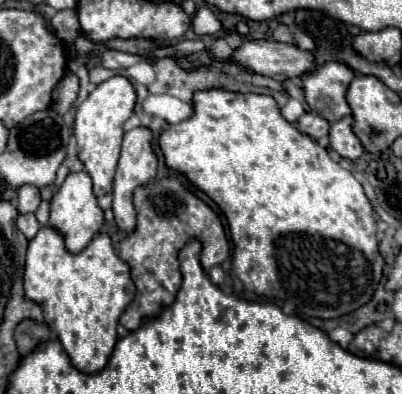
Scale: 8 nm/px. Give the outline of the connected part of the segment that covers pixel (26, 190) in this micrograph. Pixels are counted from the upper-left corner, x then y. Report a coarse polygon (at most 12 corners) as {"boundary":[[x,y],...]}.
{"boundary":[[32,184],[18,188],[20,214],[36,212],[42,202]]}

